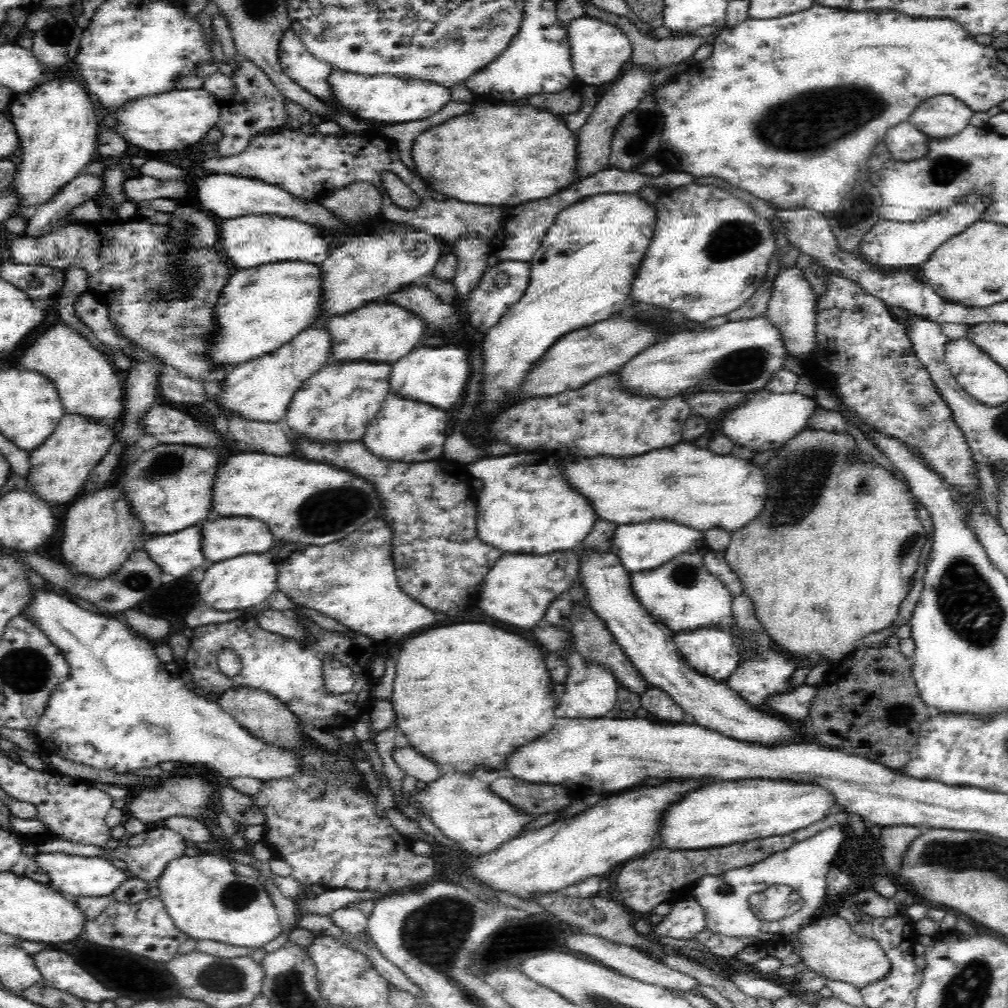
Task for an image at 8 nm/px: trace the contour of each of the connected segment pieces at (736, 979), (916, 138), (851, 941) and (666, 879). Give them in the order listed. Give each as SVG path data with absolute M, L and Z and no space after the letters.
M734 972L734 974L729 974L727 976L731 982L744 994L758 1000L759 998L764 998L770 1000L770 1003L774 1004L776 999L784 997L798 997L794 993L786 990L783 986L778 986L769 982L768 980L762 980L762 978L757 978L753 973L750 974L739 974Z
M909 121L890 128L884 142L894 160L918 160L928 152L928 138Z
M825 917L811 921L802 927L796 938L802 944L804 961L791 966L782 966L776 972L780 978L796 977L802 970L811 969L827 980L841 981L854 985L860 991L870 984L880 982L890 974L891 963L876 940L861 938L850 929L850 923L841 917Z
M845 807L834 810L825 819L819 820L807 827L796 830L794 834L786 834L782 838L762 838L754 842L734 843L734 846L724 846L722 850L712 850L712 848L698 850L654 850L650 854L645 854L638 859L627 861L624 868L618 873L617 885L623 901L636 912L650 913L654 907L662 902L684 901L682 894L694 891L695 883L704 874L719 875L723 872L756 864L764 858L768 858L774 852L790 848L794 842L802 842L802 838L810 838L810 834L818 834L821 830L826 830L826 826L834 823L849 822L850 814Z

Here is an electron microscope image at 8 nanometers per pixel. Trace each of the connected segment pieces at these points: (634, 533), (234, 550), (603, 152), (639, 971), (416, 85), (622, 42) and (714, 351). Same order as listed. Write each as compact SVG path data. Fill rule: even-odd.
M651 520L650 522L618 525L614 538L612 538L611 550L628 572L642 572L642 570L662 566L679 554L698 553L704 550L704 538L703 532L692 530L682 524Z
M218 518L218 522L206 522L202 526L202 554L210 562L220 562L248 553L266 553L271 551L272 534L264 522L254 518Z
M632 68L604 96L598 98L598 102L593 112L588 116L586 124L575 133L577 135L576 162L574 162L576 177L583 179L610 168L610 140L612 140L614 129L619 126L626 114L629 114L631 110L638 106L640 98L650 90L650 82L652 82L652 78L648 74Z
M572 934L565 941L565 951L576 954L584 954L590 957L592 961L600 962L603 966L616 970L619 974L625 975L628 978L638 980L650 984L651 986L662 987L663 990L668 990L676 994L677 992L693 992L699 983L691 978L685 976L676 970L667 968L664 963L660 963L653 958L647 957L641 951L635 950L630 946L606 941L606 939L596 936L595 934Z
M336 70L327 78L327 82L331 86L333 96L344 108L358 114L360 118L370 118L378 123L386 122L386 125L424 120L424 118L436 114L438 110L442 110L442 106L446 106L452 99L449 89L438 85L437 82L430 80L406 81L404 78L393 76L393 74L369 76L369 74L354 74Z
M588 17L576 18L567 30L570 39L571 66L577 73L578 81L592 86L600 86L618 78L625 62L632 58L633 46L624 31L609 23Z
M766 315L761 317L725 321L723 325L698 330L698 332L678 332L668 340L662 340L654 346L631 358L618 371L619 380L626 389L637 394L656 398L684 396L698 392L752 392L764 389L770 379L784 369L784 363L790 354L787 352L781 330L770 322Z

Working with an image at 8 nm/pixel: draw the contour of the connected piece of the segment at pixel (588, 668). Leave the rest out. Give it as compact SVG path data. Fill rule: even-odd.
M572 650L570 656L566 656L570 670L567 670L567 677L565 678L564 694L559 701L560 712L564 714L563 717L569 719L575 718L604 718L612 715L612 712L617 709L617 694L618 685L612 677L610 671L606 671L602 665L596 665L594 662L588 662Z

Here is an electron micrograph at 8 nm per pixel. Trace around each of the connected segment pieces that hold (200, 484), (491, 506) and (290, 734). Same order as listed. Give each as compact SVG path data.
M162 444L144 451L117 477L131 510L142 521L147 537L166 535L194 526L210 514L210 482L222 458L198 445Z
M510 454L510 456L496 456L496 458L486 458L486 460L478 460L478 462L472 462L472 464L468 464L468 470L470 470L470 474L474 476L474 478L480 478L482 480L482 490L478 492L476 495L476 506L477 506L477 518L478 518L478 537L479 540L485 542L486 545L492 546L494 549L504 550L504 552L516 553L516 554L535 554L535 556L543 556L544 554L554 553L560 550L573 550L578 547L578 544L586 538L586 536L590 533L590 530L594 527L594 524L598 521L596 514L593 508L590 508L590 503L585 497L578 496L576 492L570 492L570 490L566 490L566 486L570 486L570 484L566 484L566 482L562 482L562 478L558 478L558 466L563 466L563 464L558 464L554 458L552 458L552 454L548 454L550 458L546 458L544 460L544 464L530 464L530 454Z
M234 686L224 690L216 702L228 714L231 714L240 726L249 730L256 739L262 739L266 745L294 748L300 740L300 724L296 722L296 715L282 704L274 695L262 690L251 689L248 686Z

